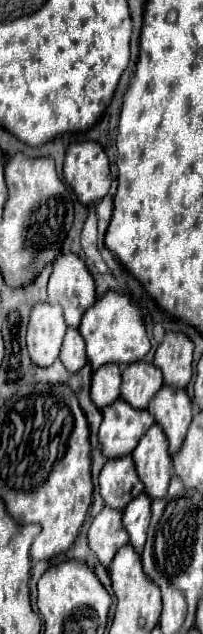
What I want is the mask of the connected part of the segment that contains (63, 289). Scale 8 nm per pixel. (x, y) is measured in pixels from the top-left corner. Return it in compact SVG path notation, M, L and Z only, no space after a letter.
M76 253L56 257L48 281L48 301L62 307L68 327L78 327L82 313L96 301L94 279Z

